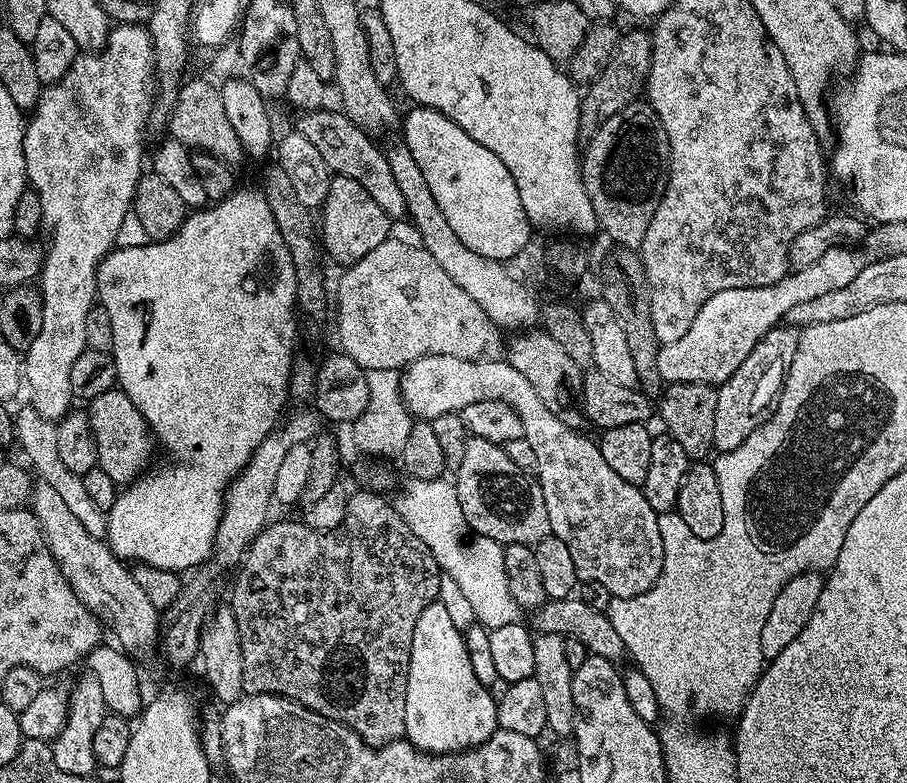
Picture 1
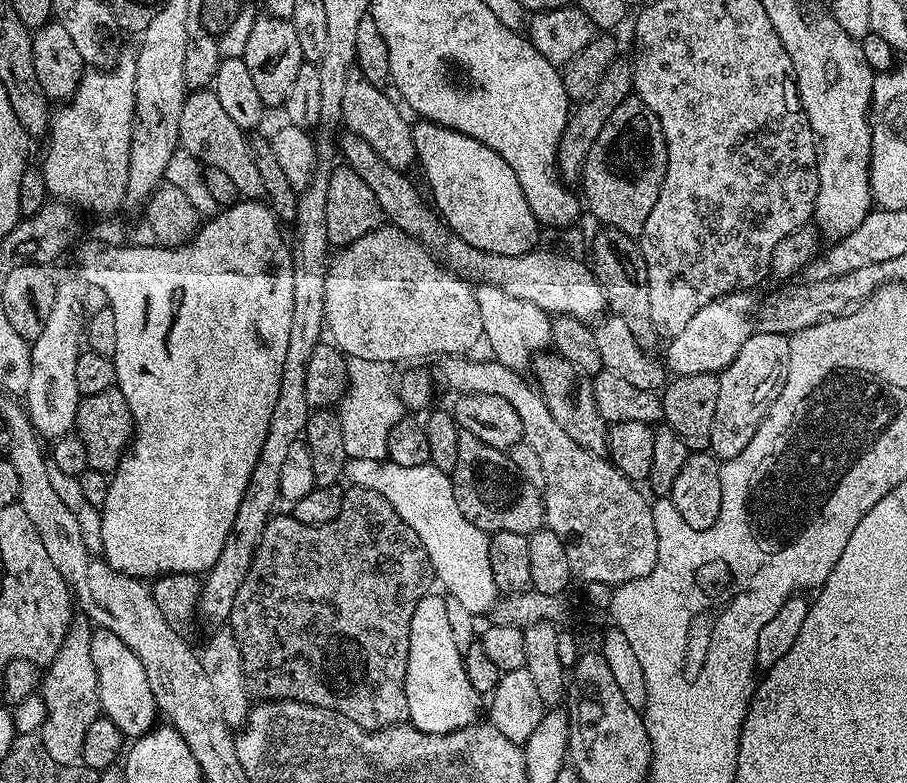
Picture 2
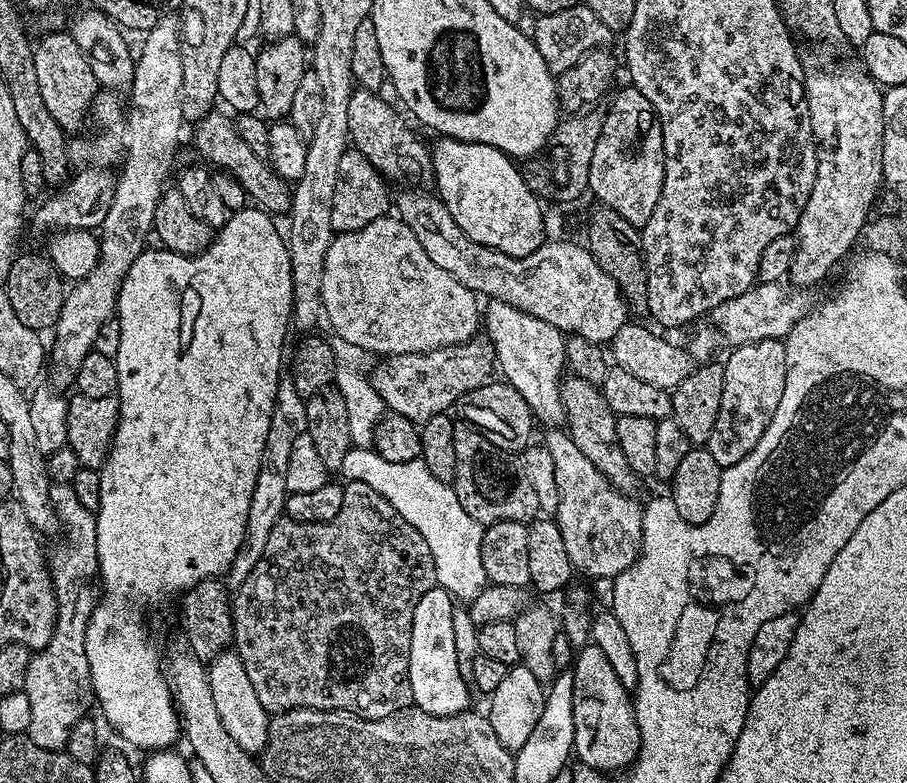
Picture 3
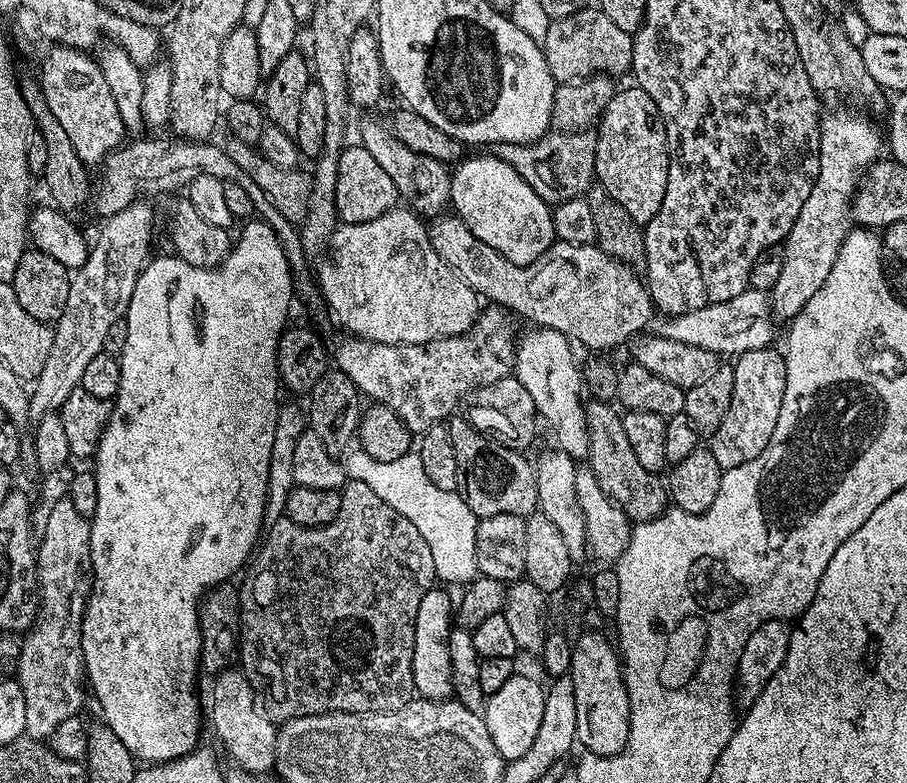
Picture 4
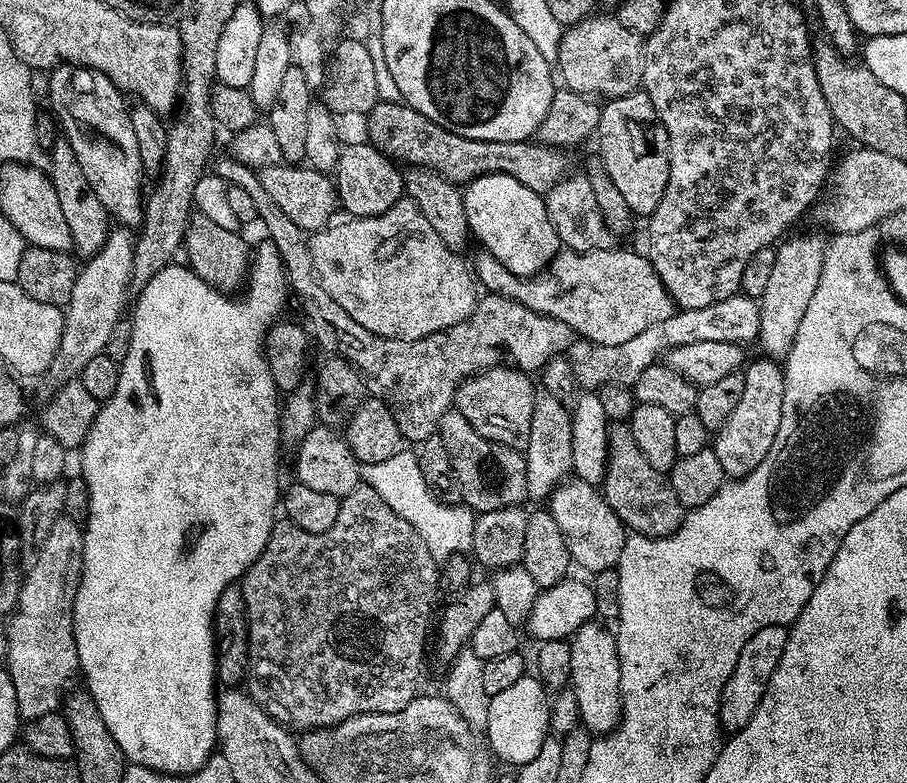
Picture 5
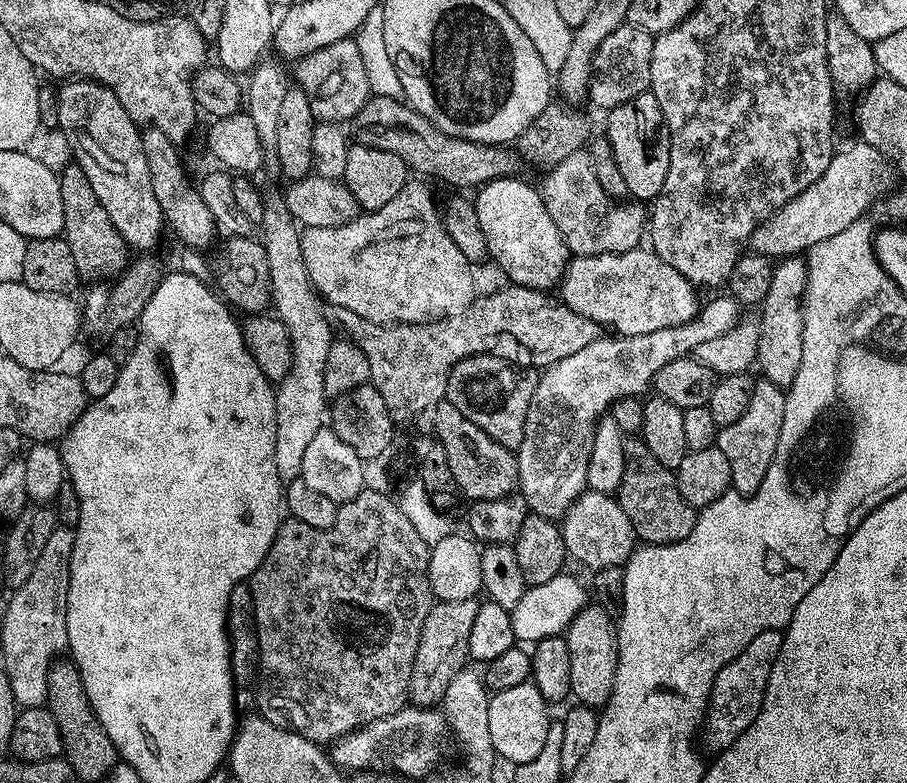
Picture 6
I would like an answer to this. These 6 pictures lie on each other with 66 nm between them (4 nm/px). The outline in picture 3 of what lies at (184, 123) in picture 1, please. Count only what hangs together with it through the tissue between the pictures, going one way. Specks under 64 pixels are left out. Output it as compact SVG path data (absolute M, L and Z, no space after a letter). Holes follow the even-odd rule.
M212 110L207 116L195 121L196 148L208 160L216 163L215 167L222 172L229 172L242 186L242 190L248 195L249 201L255 207L263 208L269 214L276 212L291 213L292 188L289 181L283 180L271 165L265 160L260 160L254 151L246 146L246 142L239 137L235 123L229 121L219 110Z

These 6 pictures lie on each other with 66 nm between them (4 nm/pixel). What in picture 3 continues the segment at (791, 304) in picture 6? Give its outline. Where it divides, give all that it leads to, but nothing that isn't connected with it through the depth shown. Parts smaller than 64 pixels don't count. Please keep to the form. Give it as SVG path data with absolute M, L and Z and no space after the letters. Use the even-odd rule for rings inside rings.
M856 58L856 60L844 60L841 64L836 64L833 68L824 68L821 72L805 75L804 77L804 98L808 102L808 113L810 114L810 126L812 133L816 139L816 161L818 162L818 170L814 178L814 190L810 190L810 198L806 202L806 210L802 210L802 218L798 222L795 230L796 237L796 253L794 254L794 262L788 271L788 280L791 281L795 287L803 288L805 290L811 289L811 284L816 284L819 280L824 280L832 272L832 267L855 246L856 240L861 239L864 231L864 225L870 219L868 207L876 198L876 194L882 189L882 181L884 179L884 171L882 170L882 142L884 141L884 92L880 84L876 83L871 74L864 67L863 59Z

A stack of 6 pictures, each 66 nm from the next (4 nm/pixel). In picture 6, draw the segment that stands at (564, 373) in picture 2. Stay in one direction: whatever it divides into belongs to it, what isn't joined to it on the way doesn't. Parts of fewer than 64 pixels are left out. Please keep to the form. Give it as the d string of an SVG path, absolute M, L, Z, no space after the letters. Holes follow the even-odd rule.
M628 438L624 440L624 474L618 481L618 487L620 489L615 489L614 495L619 500L622 510L626 510L626 518L630 518L630 526L643 543L673 544L686 538L690 534L690 530L694 530L694 522L698 515L697 509L691 508L682 498L682 494L678 490L675 471L662 466L662 462L658 462L658 458L654 458L654 454L650 454L643 439Z

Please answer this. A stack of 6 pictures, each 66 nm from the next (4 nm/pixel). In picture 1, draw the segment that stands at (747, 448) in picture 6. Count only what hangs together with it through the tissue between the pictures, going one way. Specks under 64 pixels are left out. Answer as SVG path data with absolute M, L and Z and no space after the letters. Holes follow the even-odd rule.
M792 326L772 328L760 339L758 346L750 350L746 362L730 374L725 384L716 388L718 407L714 410L713 449L717 453L738 450L759 424L763 424L772 415L776 400L784 389L784 379L790 362L794 362L794 350L798 350L800 332Z

